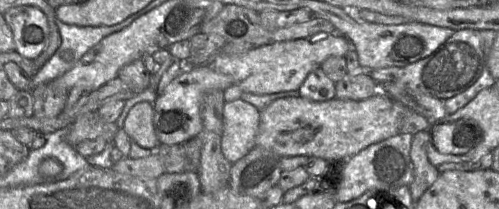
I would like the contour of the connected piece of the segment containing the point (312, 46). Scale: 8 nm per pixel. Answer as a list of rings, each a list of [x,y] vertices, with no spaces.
[[[338,31],[331,34],[317,33],[309,38],[254,47],[243,54],[220,55],[209,66],[221,74],[231,76],[234,85],[238,86],[243,93],[274,94],[298,91],[308,74],[316,68],[320,68],[327,58],[331,56],[345,57],[351,49],[351,42]]]

